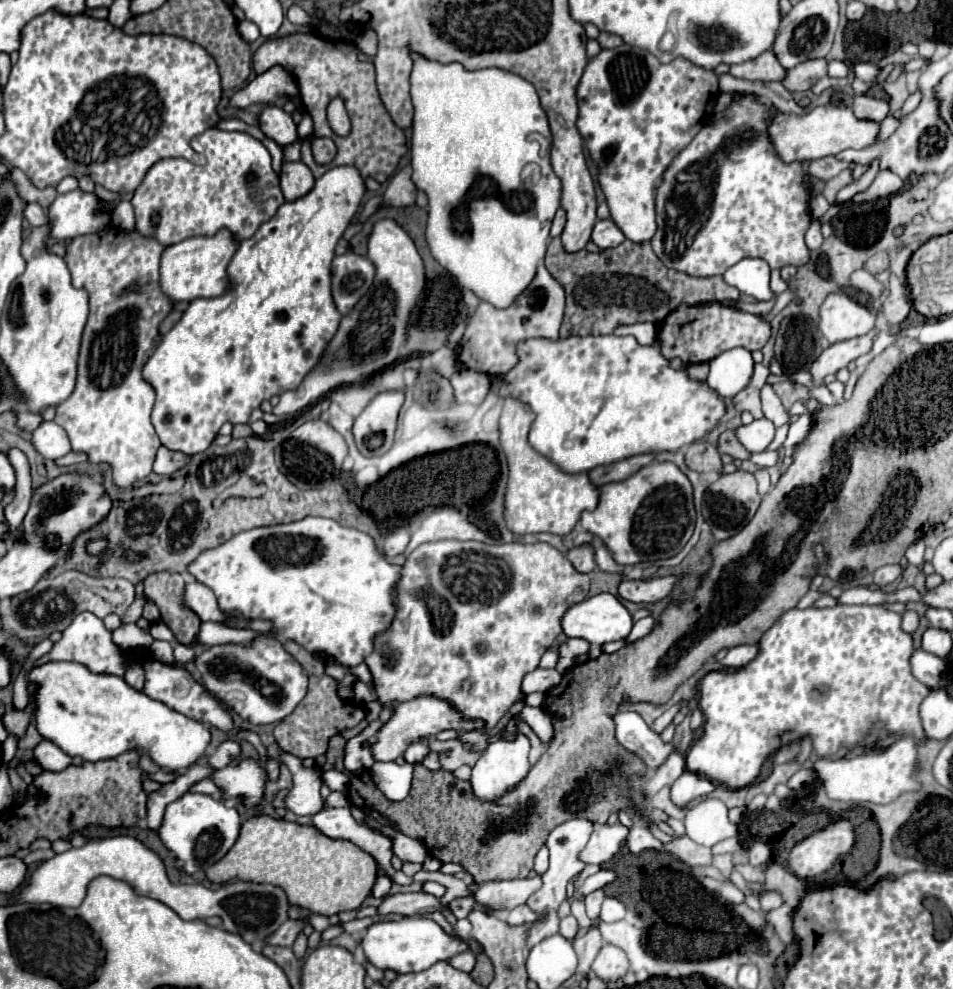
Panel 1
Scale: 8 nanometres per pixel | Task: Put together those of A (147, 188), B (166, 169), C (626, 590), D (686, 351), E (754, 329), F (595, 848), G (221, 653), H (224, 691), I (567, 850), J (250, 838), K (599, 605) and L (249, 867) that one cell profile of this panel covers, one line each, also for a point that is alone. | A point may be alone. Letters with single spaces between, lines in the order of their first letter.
A B
C
D E
F
G H
I
J L
K

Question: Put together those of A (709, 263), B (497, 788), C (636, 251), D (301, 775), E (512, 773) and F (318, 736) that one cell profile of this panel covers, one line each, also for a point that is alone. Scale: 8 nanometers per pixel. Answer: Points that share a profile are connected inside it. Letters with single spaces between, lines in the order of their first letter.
A
B E
C
D
F

